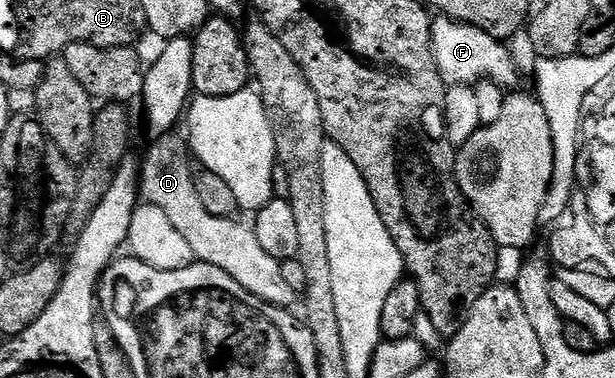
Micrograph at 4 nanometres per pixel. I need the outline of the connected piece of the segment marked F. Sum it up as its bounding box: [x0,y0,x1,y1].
[429,16,521,88]

